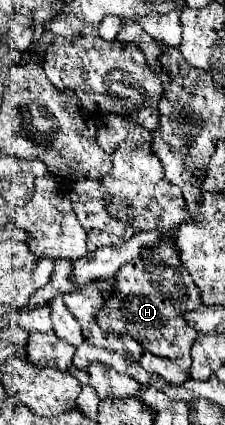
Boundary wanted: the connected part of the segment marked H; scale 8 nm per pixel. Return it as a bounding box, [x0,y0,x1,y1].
[97,242,203,372]

